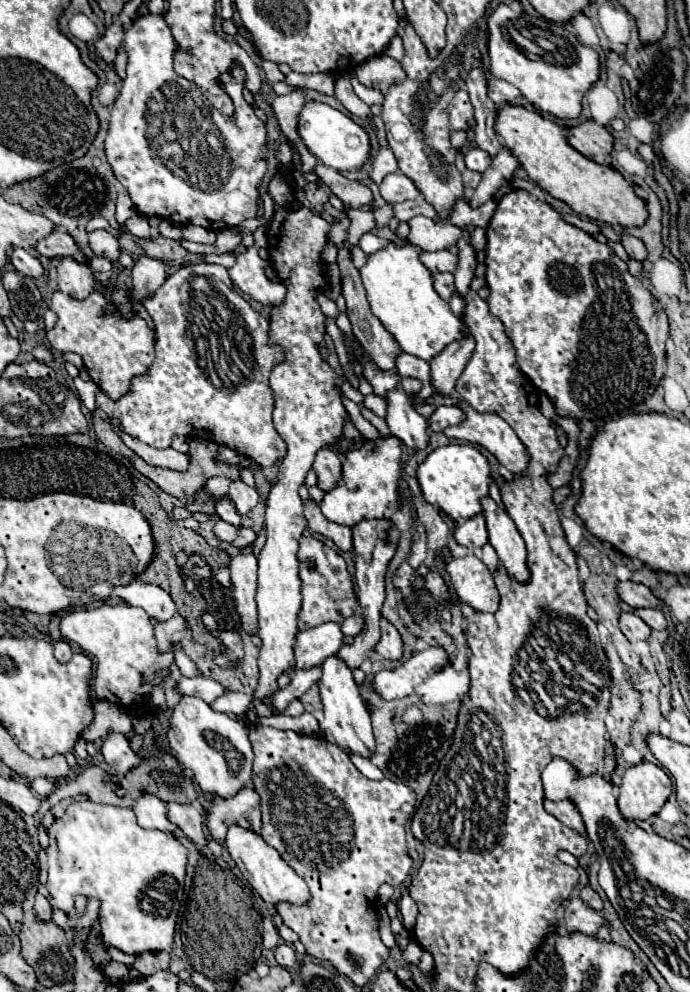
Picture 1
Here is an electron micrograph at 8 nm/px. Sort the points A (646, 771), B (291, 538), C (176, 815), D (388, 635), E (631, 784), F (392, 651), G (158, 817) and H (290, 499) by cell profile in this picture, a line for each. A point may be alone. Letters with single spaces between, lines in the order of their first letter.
A E
B H
C
D F
G

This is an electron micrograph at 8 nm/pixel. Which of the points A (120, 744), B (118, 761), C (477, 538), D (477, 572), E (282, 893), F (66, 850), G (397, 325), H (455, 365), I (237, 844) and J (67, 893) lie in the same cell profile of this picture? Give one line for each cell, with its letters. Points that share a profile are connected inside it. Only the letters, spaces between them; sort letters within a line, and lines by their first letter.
A B
C
D
E I
F J
G
H

